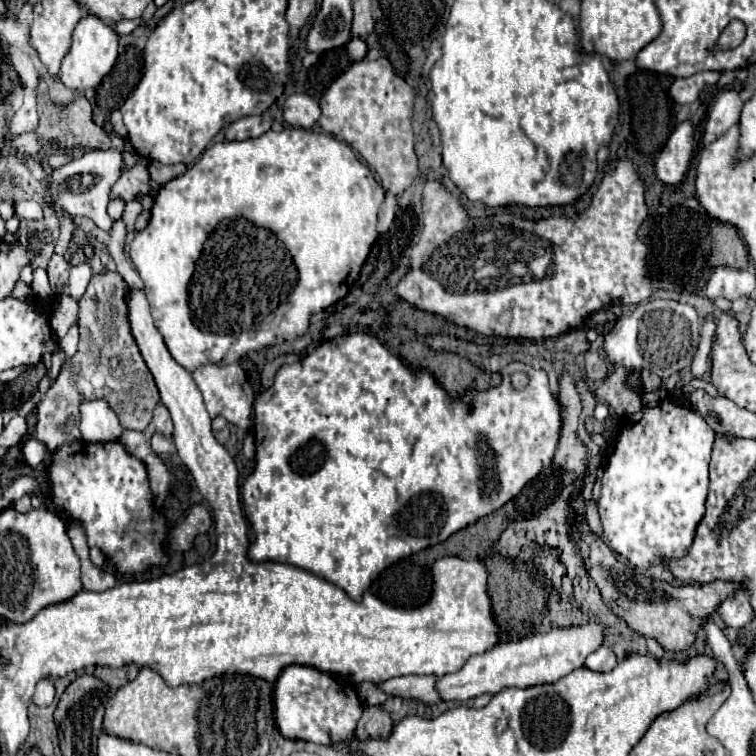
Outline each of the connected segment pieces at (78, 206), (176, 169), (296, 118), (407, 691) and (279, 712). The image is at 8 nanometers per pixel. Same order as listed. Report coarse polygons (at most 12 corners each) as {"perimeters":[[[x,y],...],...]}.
{"perimeters":[[[91,151],[45,179],[43,201],[109,229],[121,153]],[[153,161],[149,171],[159,185],[187,171],[183,163],[161,165]],[[293,93],[283,117],[293,127],[311,129],[321,117],[319,102]],[[407,675],[383,681],[387,695],[439,705],[435,675]],[[289,665],[275,683],[275,721],[287,739],[321,745],[353,735],[355,687]]]}

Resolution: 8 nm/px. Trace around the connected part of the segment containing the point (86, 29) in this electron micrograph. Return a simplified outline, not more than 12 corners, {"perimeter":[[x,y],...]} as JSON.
{"perimeter":[[89,13],[77,23],[59,79],[97,87],[113,69],[119,33]]}

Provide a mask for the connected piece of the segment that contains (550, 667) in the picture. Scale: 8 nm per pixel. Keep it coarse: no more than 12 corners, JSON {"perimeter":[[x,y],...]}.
{"perimeter":[[607,625],[499,643],[437,683],[443,701],[555,683],[605,643]]}

